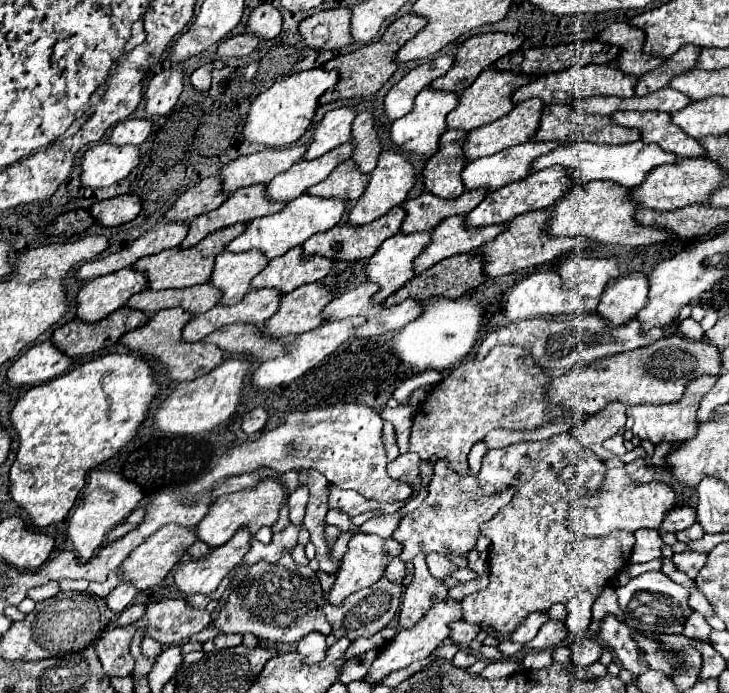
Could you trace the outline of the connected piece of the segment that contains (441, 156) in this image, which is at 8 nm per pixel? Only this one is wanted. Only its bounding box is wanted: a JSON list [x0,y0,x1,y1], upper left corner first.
[424,129,468,199]

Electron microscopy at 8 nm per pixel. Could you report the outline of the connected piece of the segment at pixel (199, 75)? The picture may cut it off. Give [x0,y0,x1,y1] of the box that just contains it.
[190,61,224,91]

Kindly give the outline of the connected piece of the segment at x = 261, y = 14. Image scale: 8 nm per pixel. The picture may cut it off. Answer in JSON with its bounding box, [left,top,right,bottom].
[248,3,282,39]

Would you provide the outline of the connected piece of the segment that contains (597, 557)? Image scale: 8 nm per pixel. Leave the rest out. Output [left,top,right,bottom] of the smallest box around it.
[462,435,634,633]

